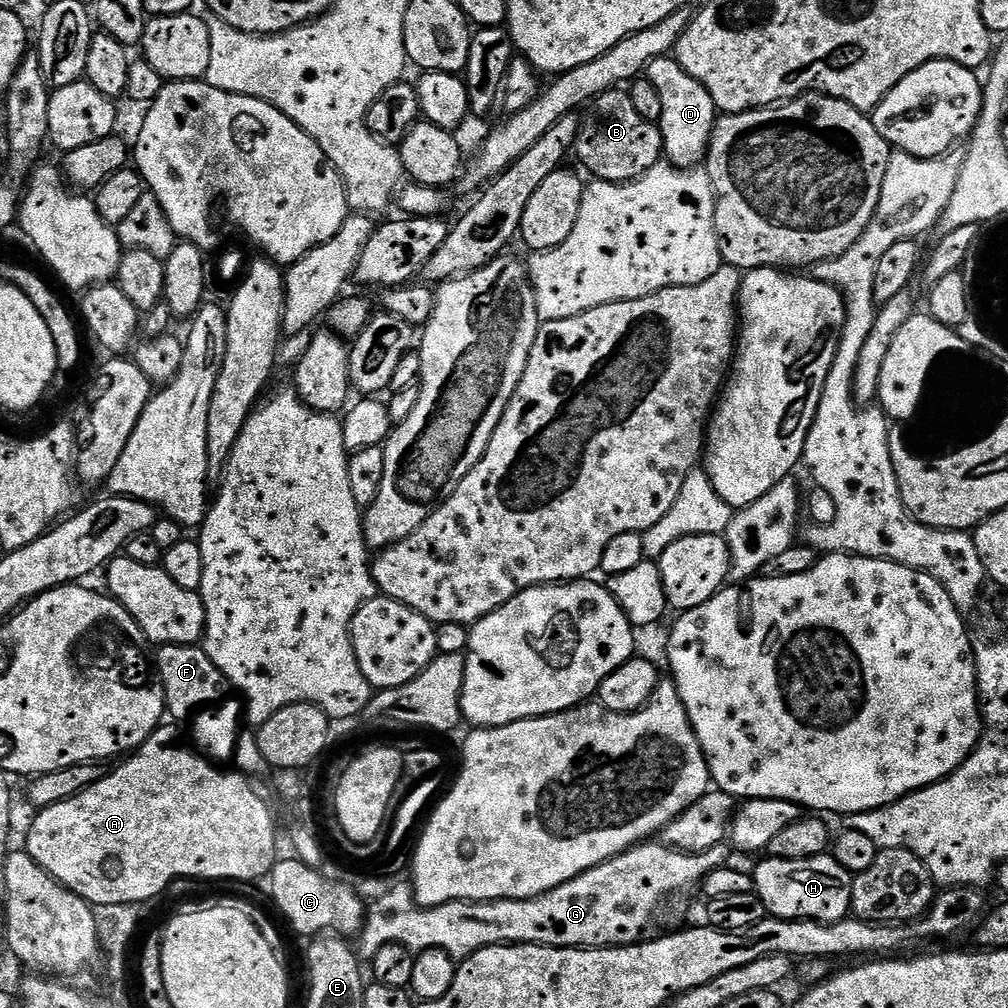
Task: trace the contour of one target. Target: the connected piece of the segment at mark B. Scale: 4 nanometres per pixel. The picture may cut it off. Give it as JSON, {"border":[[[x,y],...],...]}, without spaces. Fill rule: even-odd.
{"border":[[[627,91],[602,93],[596,97],[592,110],[592,117],[583,121],[576,137],[574,152],[580,155],[581,162],[593,172],[591,175],[595,179],[627,184],[630,180],[640,179],[655,164],[661,163],[664,139],[660,129],[634,110],[634,102]]]}

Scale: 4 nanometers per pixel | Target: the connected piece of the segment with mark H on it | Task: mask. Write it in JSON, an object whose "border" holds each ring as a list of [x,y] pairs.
{"border":[[[831,854],[811,856],[805,860],[768,856],[754,871],[754,891],[769,917],[837,924],[849,915],[852,907],[852,878],[853,873],[847,872]]]}

